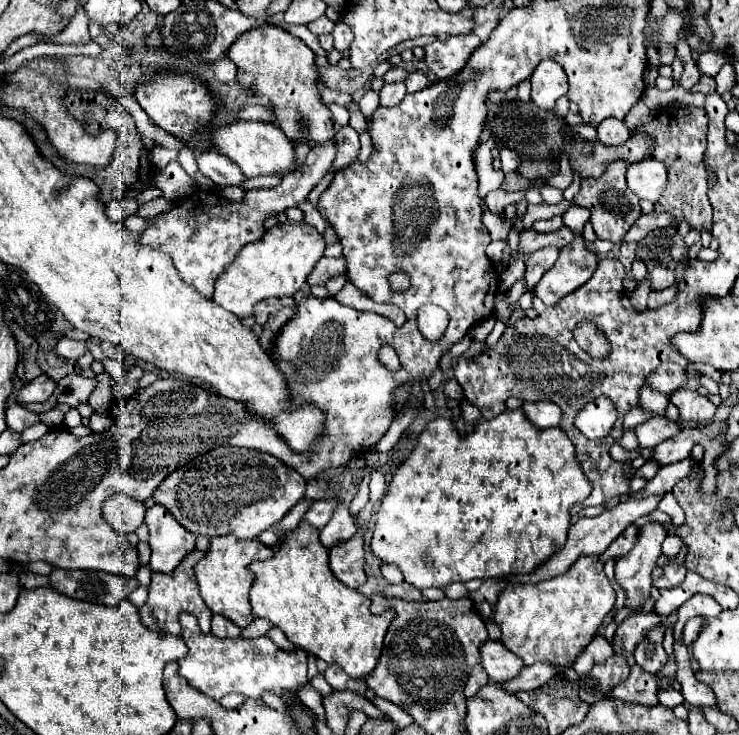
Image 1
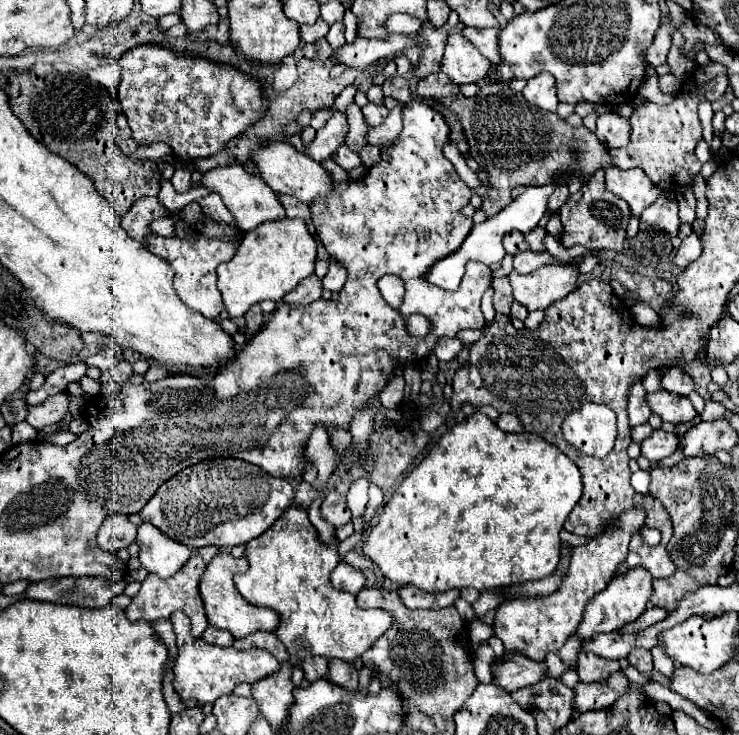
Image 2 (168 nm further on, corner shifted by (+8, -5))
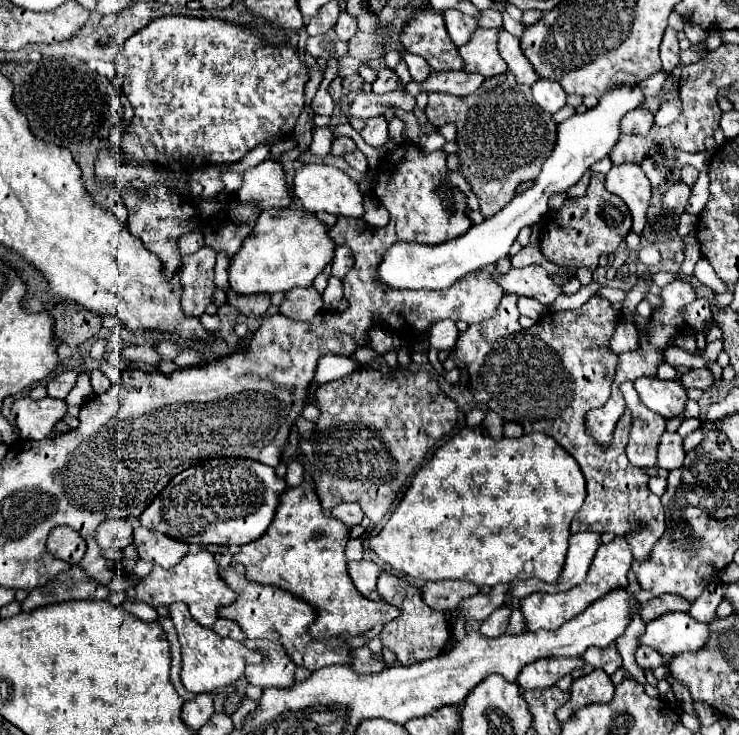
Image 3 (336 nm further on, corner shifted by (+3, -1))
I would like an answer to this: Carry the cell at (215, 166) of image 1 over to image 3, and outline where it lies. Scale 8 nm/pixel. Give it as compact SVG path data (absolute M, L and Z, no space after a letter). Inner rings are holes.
M265 160L259 166L245 170L237 198L241 202L257 202L261 210L289 208L293 204L291 188L285 182L285 170L275 160Z

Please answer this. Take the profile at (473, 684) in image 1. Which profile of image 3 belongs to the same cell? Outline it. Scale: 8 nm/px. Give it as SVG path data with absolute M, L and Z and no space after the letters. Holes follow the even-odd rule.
M501 606L497 608L483 624L481 624L481 634L487 636L487 638L497 638L501 636L505 630L507 630L507 624L509 624L509 616L511 616L511 606Z

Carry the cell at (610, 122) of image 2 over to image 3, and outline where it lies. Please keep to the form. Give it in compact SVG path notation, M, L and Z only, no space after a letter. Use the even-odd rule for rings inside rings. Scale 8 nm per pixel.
M637 108L625 114L621 120L621 134L637 134L637 136L647 136L647 132L653 126L653 112L645 108Z

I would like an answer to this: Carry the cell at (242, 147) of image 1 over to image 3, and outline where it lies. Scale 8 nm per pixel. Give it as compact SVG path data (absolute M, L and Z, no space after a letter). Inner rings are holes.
M305 164L295 172L295 196L301 200L303 208L309 212L329 212L345 218L363 218L363 194L357 182L353 182L343 170L325 164Z

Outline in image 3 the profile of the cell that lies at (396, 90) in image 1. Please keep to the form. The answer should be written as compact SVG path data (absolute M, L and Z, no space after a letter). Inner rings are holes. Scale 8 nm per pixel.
M377 116L377 118L369 118L365 128L361 130L361 136L363 140L369 144L369 146L375 146L375 148L383 148L383 144L387 142L389 138L389 132L387 132L387 122L383 116Z

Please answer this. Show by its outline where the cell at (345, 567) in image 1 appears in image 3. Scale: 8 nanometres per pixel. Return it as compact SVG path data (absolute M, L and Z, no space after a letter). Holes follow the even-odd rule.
M359 560L359 562L349 562L349 576L353 580L353 584L357 586L357 590L369 598L379 602L381 596L377 594L377 576L379 576L381 568L373 562L373 560Z

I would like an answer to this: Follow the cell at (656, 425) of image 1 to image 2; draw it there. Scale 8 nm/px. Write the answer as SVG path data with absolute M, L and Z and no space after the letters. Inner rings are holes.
M654 430L652 436L644 438L642 446L642 456L646 456L650 462L660 460L664 456L670 456L678 448L678 434L676 432L664 432L664 430Z

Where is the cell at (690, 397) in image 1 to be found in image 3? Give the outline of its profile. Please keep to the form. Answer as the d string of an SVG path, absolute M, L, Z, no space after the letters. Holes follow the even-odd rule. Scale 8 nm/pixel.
M655 376L649 378L637 378L633 382L635 390L639 392L641 402L651 408L653 412L661 414L663 418L679 416L685 410L687 392L679 382L665 382Z

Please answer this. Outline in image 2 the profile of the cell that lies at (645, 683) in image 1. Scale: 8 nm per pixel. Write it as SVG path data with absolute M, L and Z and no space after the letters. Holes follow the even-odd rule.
M614 672L608 680L602 680L596 684L578 682L574 688L574 692L576 692L574 704L576 704L578 712L602 710L602 708L612 706L628 690L630 690L630 682L624 676L624 672Z

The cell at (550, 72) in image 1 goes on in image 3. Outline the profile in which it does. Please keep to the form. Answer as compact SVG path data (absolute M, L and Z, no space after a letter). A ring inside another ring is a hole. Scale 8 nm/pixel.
M541 78L541 80L537 80L531 88L533 88L533 98L535 98L535 102L537 102L545 112L553 114L553 112L557 112L557 110L561 110L561 108L565 106L567 94L565 94L565 90L561 88L559 82Z

